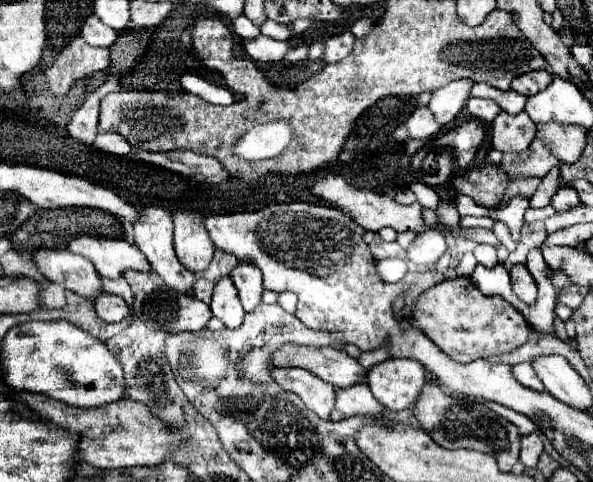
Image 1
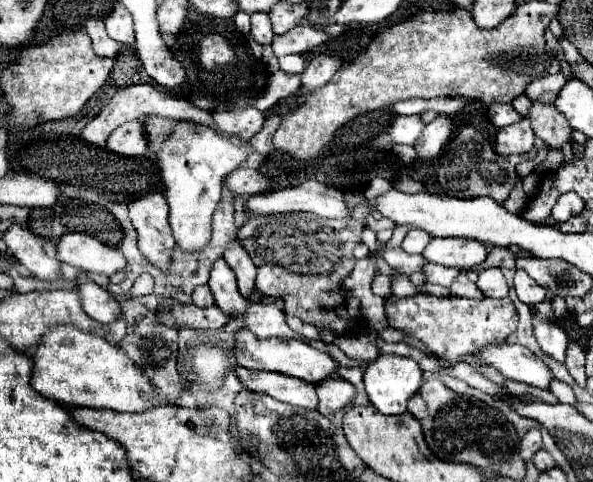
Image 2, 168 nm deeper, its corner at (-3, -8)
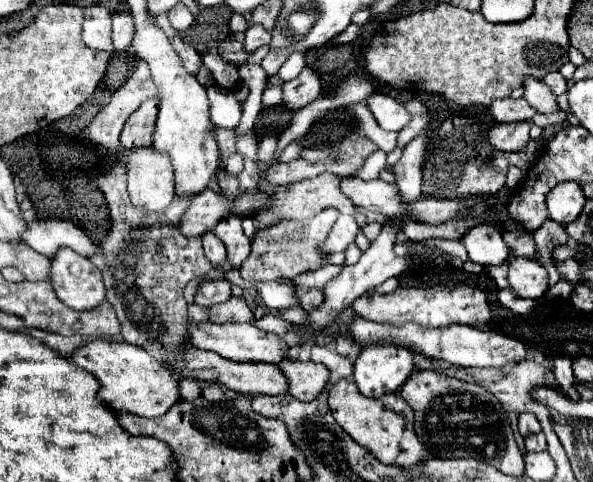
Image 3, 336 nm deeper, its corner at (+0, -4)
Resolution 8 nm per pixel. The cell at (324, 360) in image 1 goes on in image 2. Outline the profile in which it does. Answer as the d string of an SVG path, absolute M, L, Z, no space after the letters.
M238 330L234 336L234 356L238 364L248 370L282 372L286 376L294 376L310 384L318 384L328 376L338 376L338 364L326 352L318 352L310 344L296 338L258 338L250 330Z

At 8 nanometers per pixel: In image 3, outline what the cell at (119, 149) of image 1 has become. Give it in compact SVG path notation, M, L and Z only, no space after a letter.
M147 100L139 106L137 112L133 112L133 116L129 116L123 132L121 132L121 146L127 150L133 148L143 148L151 144L153 132L155 132L155 120L157 120L157 112L159 112L159 100Z

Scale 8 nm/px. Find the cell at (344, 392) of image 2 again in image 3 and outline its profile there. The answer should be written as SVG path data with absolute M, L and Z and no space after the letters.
M287 360L279 368L289 380L289 394L303 402L315 400L329 382L329 370L323 364L315 364L311 360L309 362Z

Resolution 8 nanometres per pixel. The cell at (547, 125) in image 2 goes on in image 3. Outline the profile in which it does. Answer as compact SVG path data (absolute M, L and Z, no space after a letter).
M527 78L523 88L525 88L525 100L531 104L531 108L535 108L537 114L555 114L559 110L557 98L541 80Z

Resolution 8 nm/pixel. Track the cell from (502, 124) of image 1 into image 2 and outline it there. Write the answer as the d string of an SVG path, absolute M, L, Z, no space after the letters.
M522 118L520 122L500 128L498 136L496 136L496 152L502 156L510 156L510 154L524 154L530 152L534 148L534 130L530 126L528 118Z

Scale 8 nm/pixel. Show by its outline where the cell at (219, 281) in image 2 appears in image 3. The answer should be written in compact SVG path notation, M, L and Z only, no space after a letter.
M205 232L203 234L203 248L205 248L205 256L213 264L213 268L221 268L223 262L227 260L227 252L225 252L223 242L217 240L213 232Z

